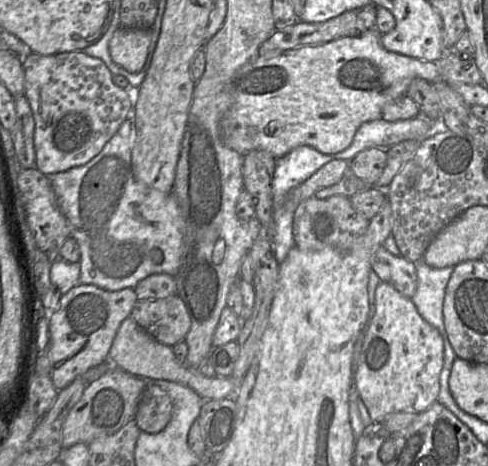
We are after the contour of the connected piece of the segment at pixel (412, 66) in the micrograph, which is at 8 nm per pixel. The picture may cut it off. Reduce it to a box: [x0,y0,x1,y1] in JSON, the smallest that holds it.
[220,28,443,159]

